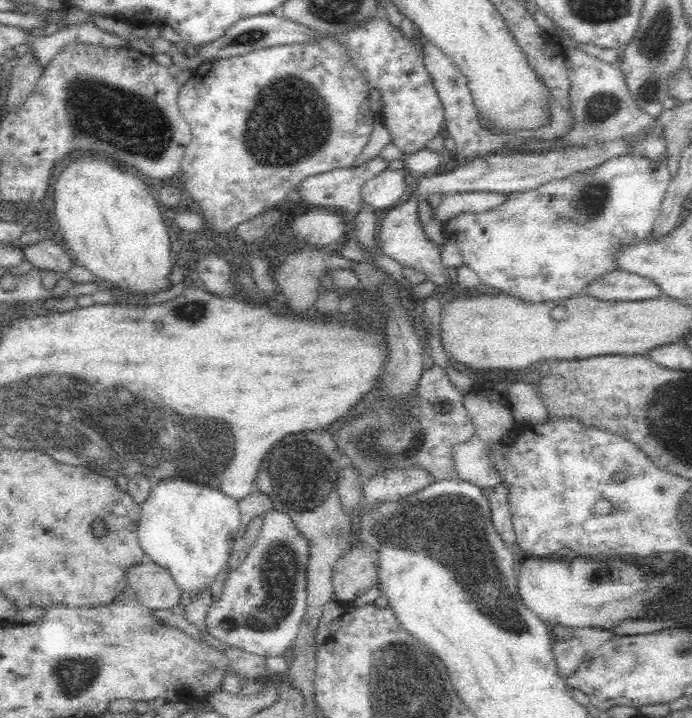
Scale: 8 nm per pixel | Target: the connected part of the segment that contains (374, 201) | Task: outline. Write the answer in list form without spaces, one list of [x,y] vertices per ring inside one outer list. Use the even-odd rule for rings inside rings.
[[[386,169],[361,186],[361,198],[376,208],[394,207],[402,202],[406,192],[406,172],[403,169]]]

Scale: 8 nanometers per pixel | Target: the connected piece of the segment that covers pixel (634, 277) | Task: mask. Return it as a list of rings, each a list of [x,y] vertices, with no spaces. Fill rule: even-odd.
[[[624,270],[614,271],[592,283],[587,291],[588,295],[602,300],[648,300],[664,295],[661,286],[655,280]]]

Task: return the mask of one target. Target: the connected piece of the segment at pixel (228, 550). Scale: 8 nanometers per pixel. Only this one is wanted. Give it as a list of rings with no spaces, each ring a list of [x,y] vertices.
[[[166,476],[162,478],[160,482],[153,481],[153,485],[150,488],[149,496],[141,503],[141,515],[137,526],[137,537],[139,540],[139,545],[144,549],[148,558],[154,561],[156,564],[167,568],[172,576],[176,579],[179,587],[182,588],[188,598],[195,596],[198,590],[204,586],[204,584],[210,584],[215,580],[215,576],[223,568],[223,566],[228,562],[229,557],[233,551],[233,537],[240,533],[242,529],[241,524],[241,512],[238,505],[238,500],[228,497],[226,492],[220,490],[219,488],[214,488],[210,484],[205,482],[200,482],[198,480],[190,480],[189,478],[182,478],[182,476]]]

